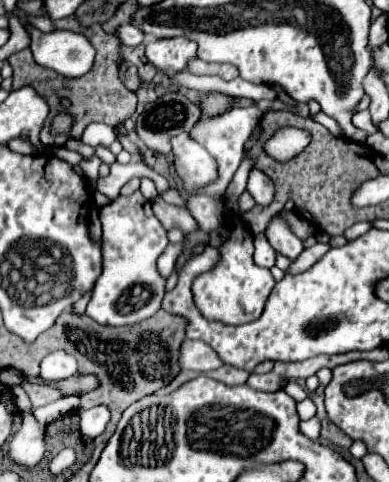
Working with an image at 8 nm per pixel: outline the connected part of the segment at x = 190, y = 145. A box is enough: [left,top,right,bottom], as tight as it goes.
[173,134,217,194]

